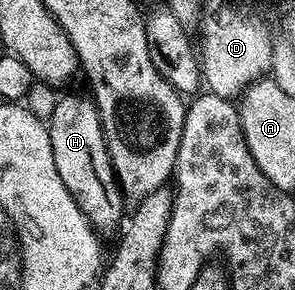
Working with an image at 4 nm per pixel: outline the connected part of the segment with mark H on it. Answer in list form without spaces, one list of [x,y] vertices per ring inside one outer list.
[[[83,93],[64,94],[48,116],[52,159],[56,159],[56,171],[60,171],[60,179],[64,179],[65,192],[74,196],[86,217],[99,226],[114,225],[122,217],[122,189],[118,185],[112,154],[102,135],[98,104],[93,96]]]

